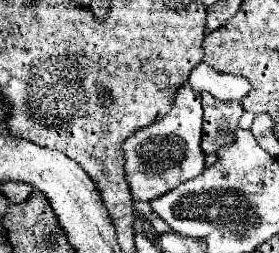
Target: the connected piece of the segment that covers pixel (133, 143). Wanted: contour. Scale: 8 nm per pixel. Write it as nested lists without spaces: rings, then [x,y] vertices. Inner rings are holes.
[[[185,82],[173,98],[171,110],[153,124],[139,128],[123,142],[125,154],[125,182],[129,184],[131,196],[135,200],[153,200],[161,194],[167,194],[185,180],[195,178],[205,168],[201,152],[201,96]]]

